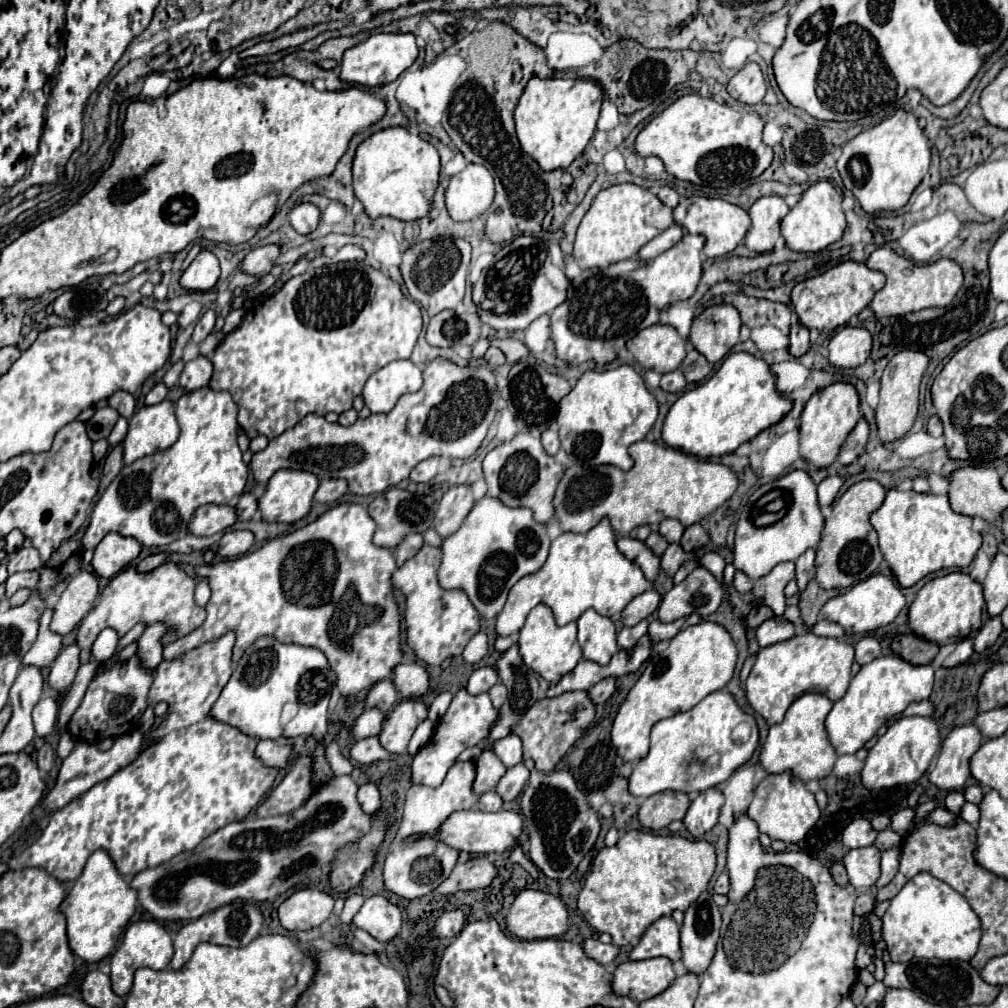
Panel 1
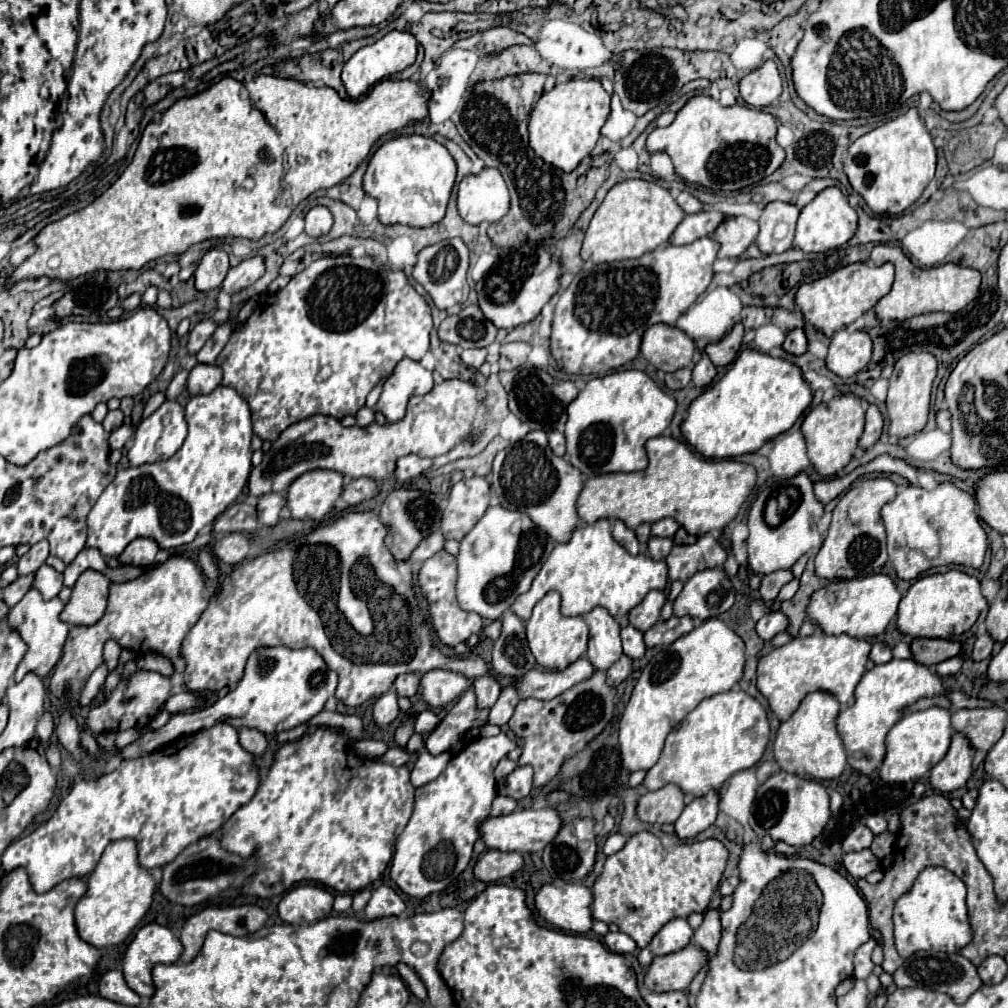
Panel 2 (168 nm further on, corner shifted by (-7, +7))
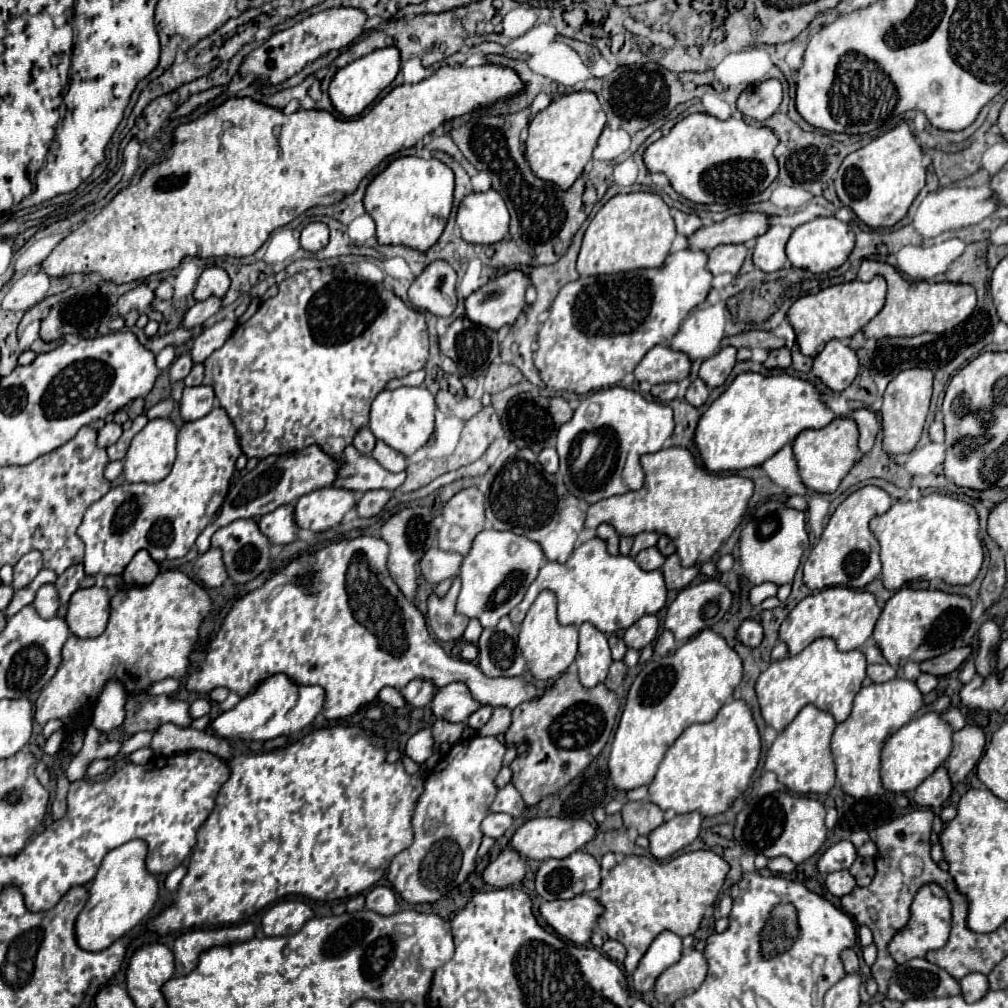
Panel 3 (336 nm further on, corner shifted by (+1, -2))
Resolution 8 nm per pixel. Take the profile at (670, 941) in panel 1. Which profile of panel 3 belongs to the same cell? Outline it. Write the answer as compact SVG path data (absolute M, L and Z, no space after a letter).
M662 932L648 948L648 952L642 956L632 982L636 992L648 992L654 988L656 978L662 974L662 970L670 968L674 962L678 962L682 954L682 938L674 932Z

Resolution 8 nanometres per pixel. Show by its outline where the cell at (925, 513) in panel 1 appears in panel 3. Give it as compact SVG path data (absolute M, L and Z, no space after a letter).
M928 494L916 502L898 500L892 504L892 508L888 512L876 516L870 522L870 530L880 542L882 584L888 590L900 590L906 582L918 580L918 578L924 578L924 580L940 578L942 582L946 582L950 586L966 586L976 580L976 576L982 568L982 562L984 562L984 550L982 550L982 542L978 538L976 508L962 500L944 496L944 494Z

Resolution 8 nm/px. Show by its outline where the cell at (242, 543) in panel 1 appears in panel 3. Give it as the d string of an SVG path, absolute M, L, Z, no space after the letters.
M210 548L208 552L200 554L194 562L194 574L204 582L204 586L208 588L216 588L220 586L228 574L222 562L222 552L218 548Z

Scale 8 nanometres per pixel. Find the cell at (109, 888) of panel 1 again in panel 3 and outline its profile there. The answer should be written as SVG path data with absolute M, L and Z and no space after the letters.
M130 840L108 852L92 880L90 898L76 920L76 940L80 948L98 952L130 932L142 922L158 900L158 880L146 870L148 846L142 840Z

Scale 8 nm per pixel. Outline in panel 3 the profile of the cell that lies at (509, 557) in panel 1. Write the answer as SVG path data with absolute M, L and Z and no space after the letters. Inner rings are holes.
M484 530L476 536L472 550L468 556L464 556L460 578L462 578L462 590L458 596L456 612L478 618L484 628L496 626L502 616L510 614L514 606L518 606L532 584L532 580L538 576L538 570L544 564L544 552L538 546L538 542L528 540L526 536L518 536L514 532L498 532L498 530ZM500 588L506 588L506 598L500 602Z

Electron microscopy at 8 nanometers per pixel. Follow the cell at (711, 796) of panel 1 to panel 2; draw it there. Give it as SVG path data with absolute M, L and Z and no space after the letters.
M710 791L704 797L698 797L690 805L686 805L682 815L674 823L676 835L680 839L692 839L698 833L706 831L716 821L718 801L720 801L720 793L718 791Z

